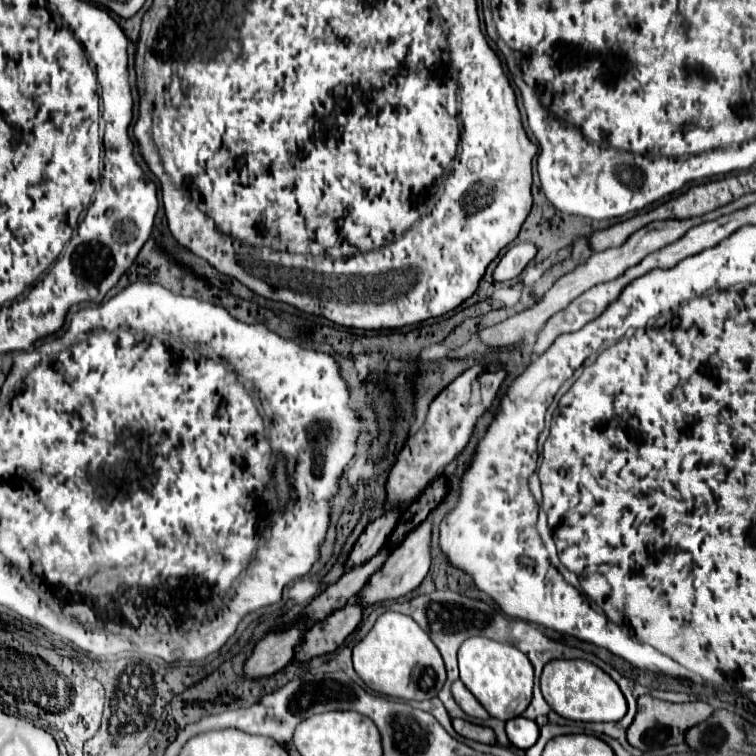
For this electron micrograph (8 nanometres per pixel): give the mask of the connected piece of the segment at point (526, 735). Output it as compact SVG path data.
M518 716L518 718L512 718L506 722L506 734L516 748L528 750L538 740L538 724L534 720Z

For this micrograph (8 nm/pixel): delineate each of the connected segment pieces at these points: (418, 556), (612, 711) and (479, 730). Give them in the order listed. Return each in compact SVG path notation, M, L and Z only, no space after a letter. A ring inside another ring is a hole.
M426 520L406 536L402 546L396 546L392 550L392 554L386 558L384 566L368 578L366 586L352 600L362 602L362 608L366 608L366 606L382 602L382 600L402 598L420 586L420 582L426 578L428 570L430 570L430 522Z
M550 660L544 666L540 686L544 700L550 704L550 708L568 720L614 722L626 714L626 698L618 690L618 684L604 670L588 660Z
M454 718L452 726L464 738L470 738L470 740L476 740L476 742L482 742L482 744L496 744L496 734L494 734L492 728L486 728L486 726L480 726L480 724L472 724L472 722L460 720L460 718Z

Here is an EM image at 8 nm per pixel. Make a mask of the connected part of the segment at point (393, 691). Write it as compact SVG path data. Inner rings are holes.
M384 612L378 616L372 630L354 646L352 662L366 686L394 698L430 700L446 682L444 662L434 642L410 616L398 612Z

